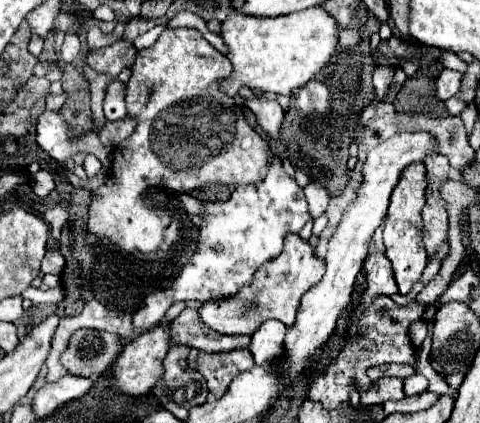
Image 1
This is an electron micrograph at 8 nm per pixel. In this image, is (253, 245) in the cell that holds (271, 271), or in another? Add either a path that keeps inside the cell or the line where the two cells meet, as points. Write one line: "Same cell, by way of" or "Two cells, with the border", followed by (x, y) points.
Two cells, with the border (220, 300), (233, 296), (243, 287), (251, 285), (255, 273), (266, 262), (280, 255), (286, 236), (289, 236), (291, 233), (298, 234)

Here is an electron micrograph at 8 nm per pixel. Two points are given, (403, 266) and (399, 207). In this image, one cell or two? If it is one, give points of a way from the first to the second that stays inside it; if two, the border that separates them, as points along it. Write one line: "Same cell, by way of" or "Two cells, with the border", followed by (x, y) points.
Same cell, by way of (389, 230)

